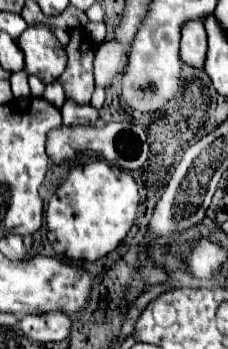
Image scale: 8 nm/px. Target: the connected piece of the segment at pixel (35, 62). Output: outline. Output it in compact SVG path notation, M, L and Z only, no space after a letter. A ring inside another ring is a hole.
M28 25L26 33L22 33L22 37L18 37L18 45L24 51L26 57L26 71L30 75L36 75L44 85L52 83L54 79L58 79L64 69L66 69L66 51L60 45L60 41L54 37L52 25Z

